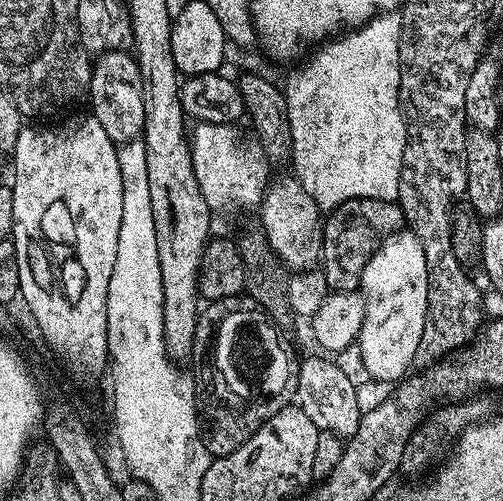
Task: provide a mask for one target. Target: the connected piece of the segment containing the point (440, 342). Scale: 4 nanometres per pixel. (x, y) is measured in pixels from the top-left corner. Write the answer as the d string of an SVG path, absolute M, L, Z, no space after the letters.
M453 227L448 228L448 237L444 241L436 241L436 245L444 245L436 257L444 257L444 261L436 261L436 265L426 265L427 271L427 313L426 327L422 331L422 343L419 344L419 362L433 364L458 350L465 348L475 340L484 323L482 319L482 299L479 289L468 277L463 264L460 264L452 249Z

